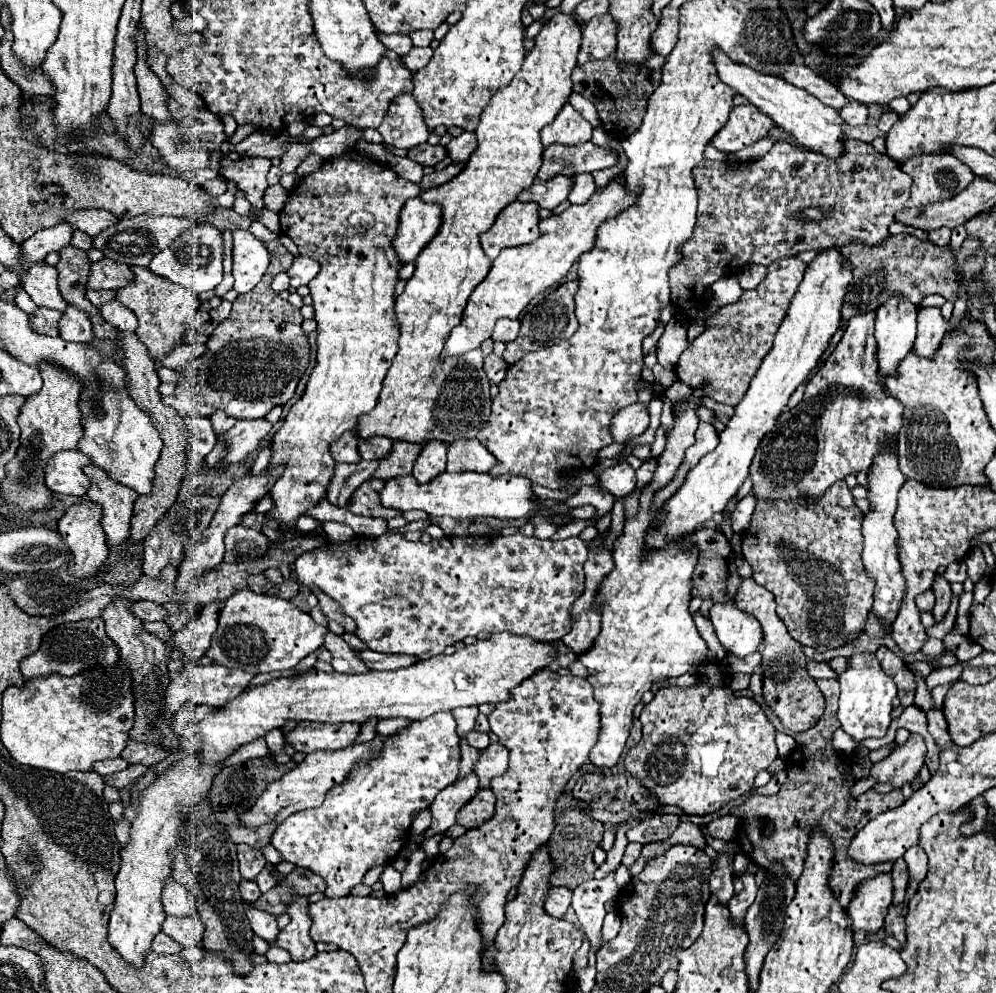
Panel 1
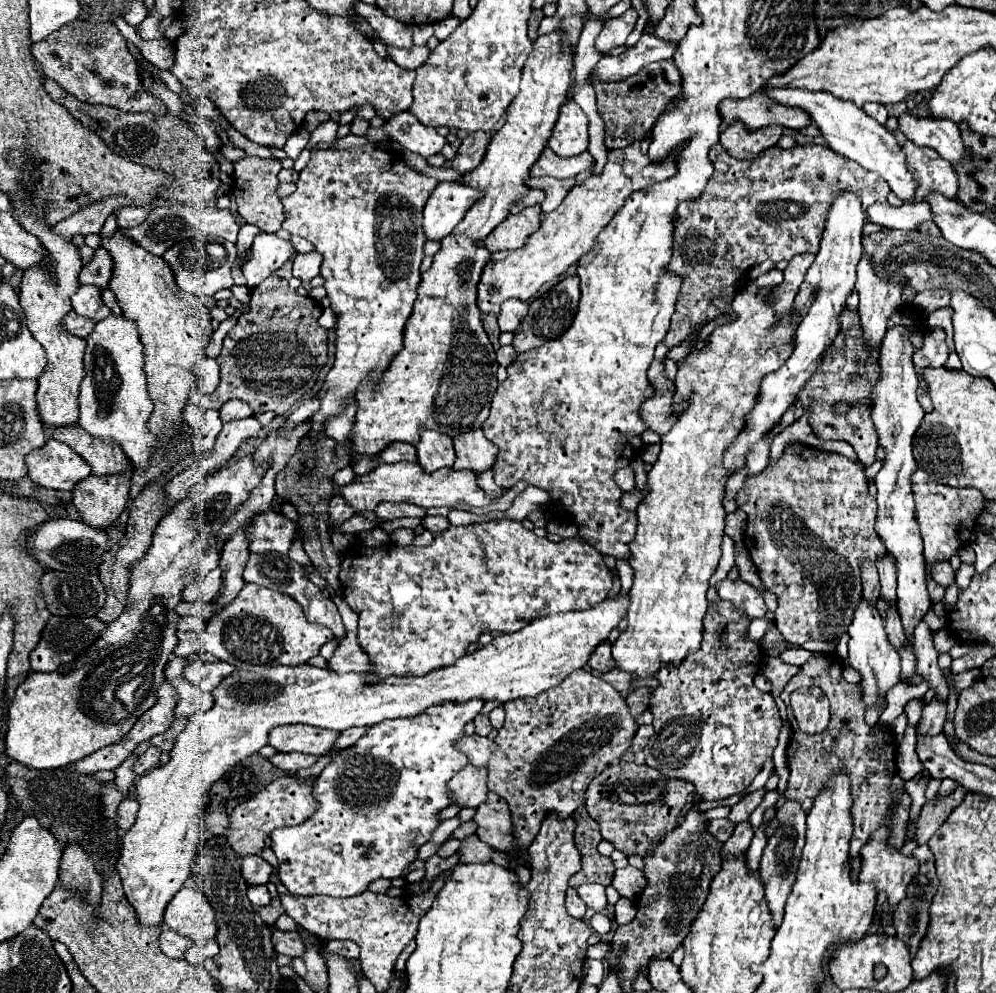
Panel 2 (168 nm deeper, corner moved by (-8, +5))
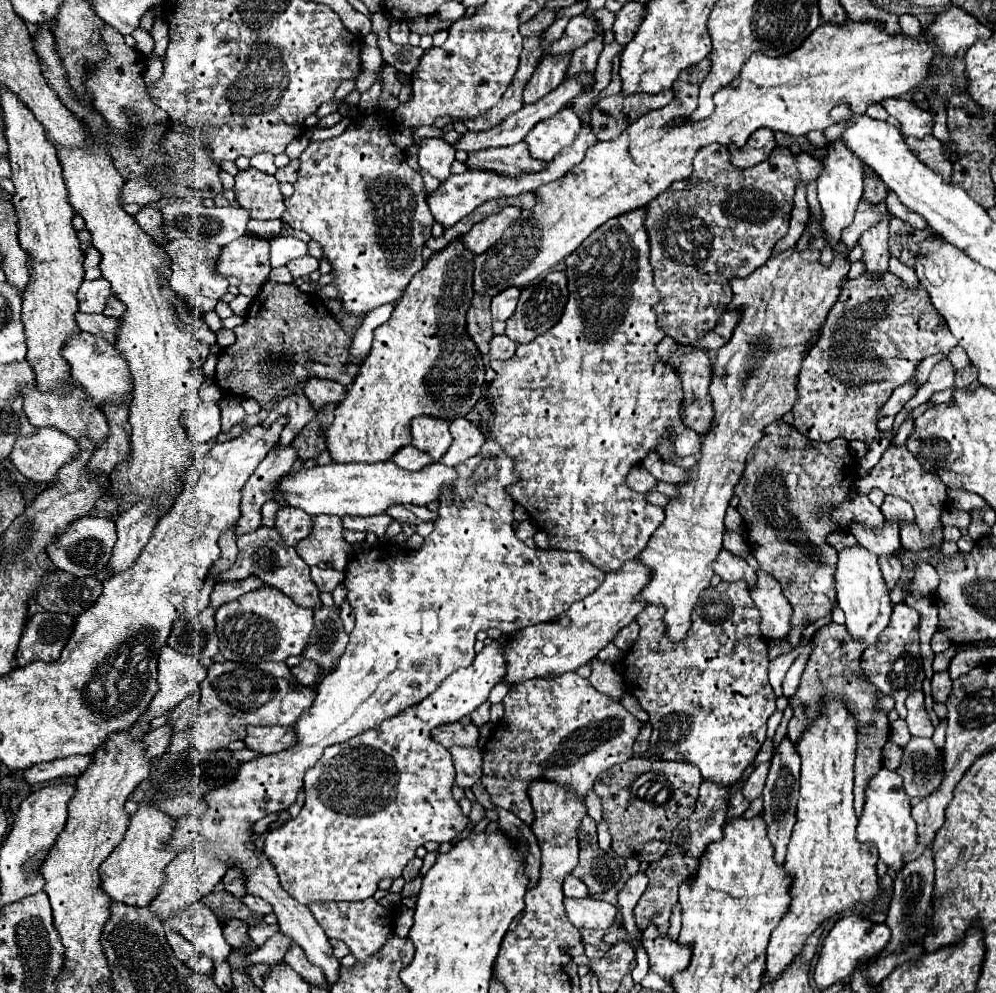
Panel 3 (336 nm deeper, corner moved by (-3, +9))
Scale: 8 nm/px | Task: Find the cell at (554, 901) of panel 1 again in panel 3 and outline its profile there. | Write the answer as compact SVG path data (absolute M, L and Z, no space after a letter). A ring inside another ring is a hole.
M593 897L565 899L565 909L569 921L577 929L609 929L609 925L613 925L617 919L615 905Z

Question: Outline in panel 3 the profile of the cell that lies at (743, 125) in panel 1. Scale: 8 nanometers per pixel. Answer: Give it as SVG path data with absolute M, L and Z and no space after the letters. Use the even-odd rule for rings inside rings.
M757 129L743 147L739 147L739 149L733 147L733 145L729 147L731 163L739 169L753 167L759 161L765 161L765 157L771 155L773 147L775 147L773 131L771 129Z

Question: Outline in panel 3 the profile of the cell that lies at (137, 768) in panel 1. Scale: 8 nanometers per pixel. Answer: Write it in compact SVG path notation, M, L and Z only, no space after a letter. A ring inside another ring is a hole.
M163 725L159 729L153 729L145 735L145 743L147 743L147 755L149 757L159 757L163 753L167 753L167 747L171 743L173 737L173 725Z

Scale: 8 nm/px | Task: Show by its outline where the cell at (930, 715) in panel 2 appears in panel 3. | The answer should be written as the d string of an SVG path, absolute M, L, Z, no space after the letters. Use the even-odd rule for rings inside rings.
M939 671L939 673L935 673L935 675L933 675L933 679L931 679L933 699L943 703L943 701L949 697L951 685L953 685L953 681L951 681L951 677L949 677L949 673L947 673L947 671Z

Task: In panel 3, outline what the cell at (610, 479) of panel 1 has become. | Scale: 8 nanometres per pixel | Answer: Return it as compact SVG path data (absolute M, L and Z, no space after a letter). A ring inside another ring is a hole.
M635 467L631 473L629 473L629 487L639 491L639 493L651 493L655 491L655 477L651 477L643 467Z

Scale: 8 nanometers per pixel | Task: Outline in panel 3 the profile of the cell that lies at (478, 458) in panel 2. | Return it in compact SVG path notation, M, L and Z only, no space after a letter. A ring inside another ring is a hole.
M459 417L451 423L451 435L453 435L453 443L441 459L441 463L447 467L453 467L453 465L463 463L465 459L477 455L483 445L481 431L475 425L471 425L465 417Z

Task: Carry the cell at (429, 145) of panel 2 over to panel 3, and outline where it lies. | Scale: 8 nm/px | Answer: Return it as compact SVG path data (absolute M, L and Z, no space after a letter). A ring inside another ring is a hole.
M421 139L419 147L421 169L439 181L445 181L451 175L451 163L455 159L453 147L445 139Z

